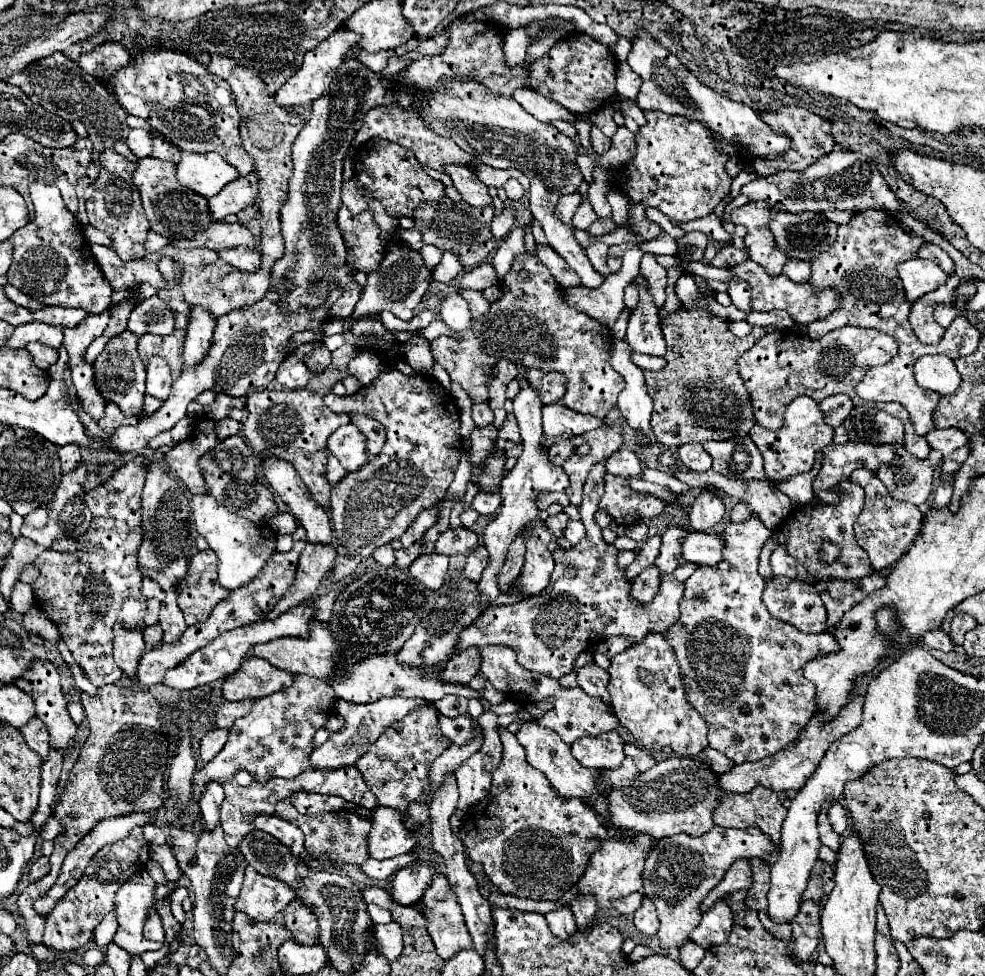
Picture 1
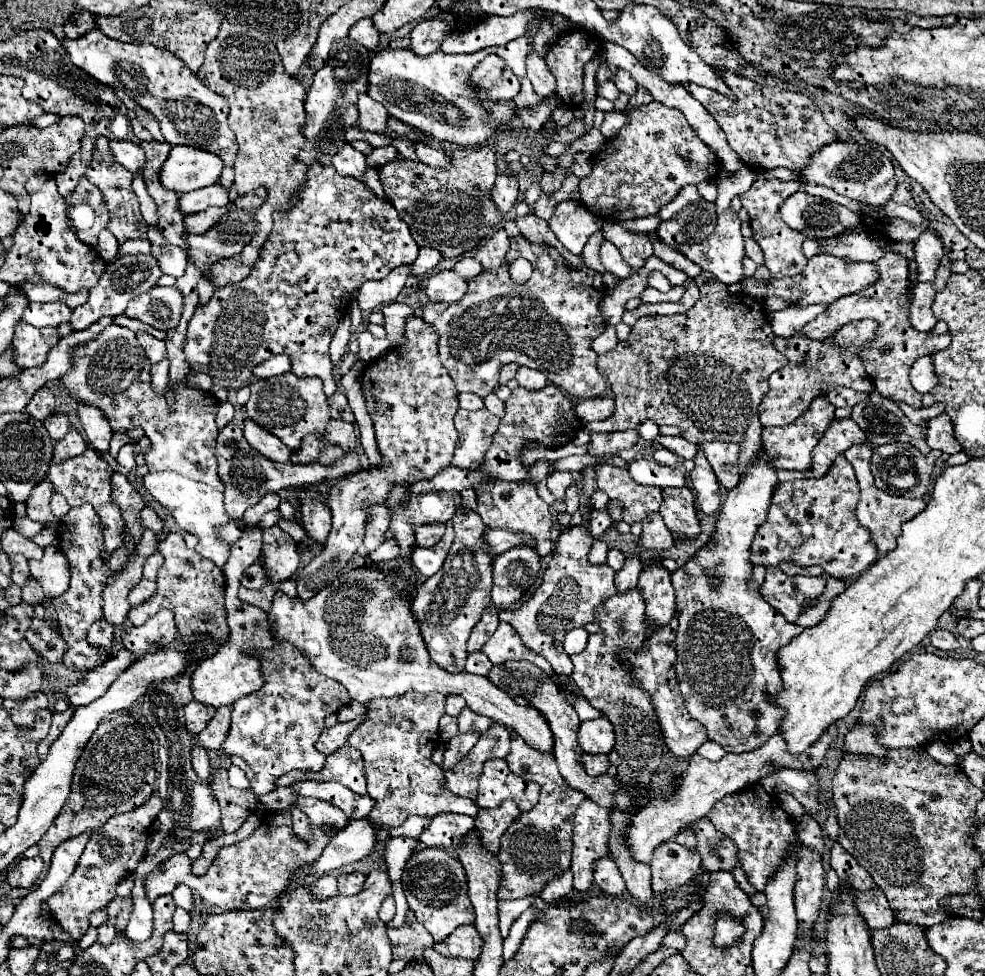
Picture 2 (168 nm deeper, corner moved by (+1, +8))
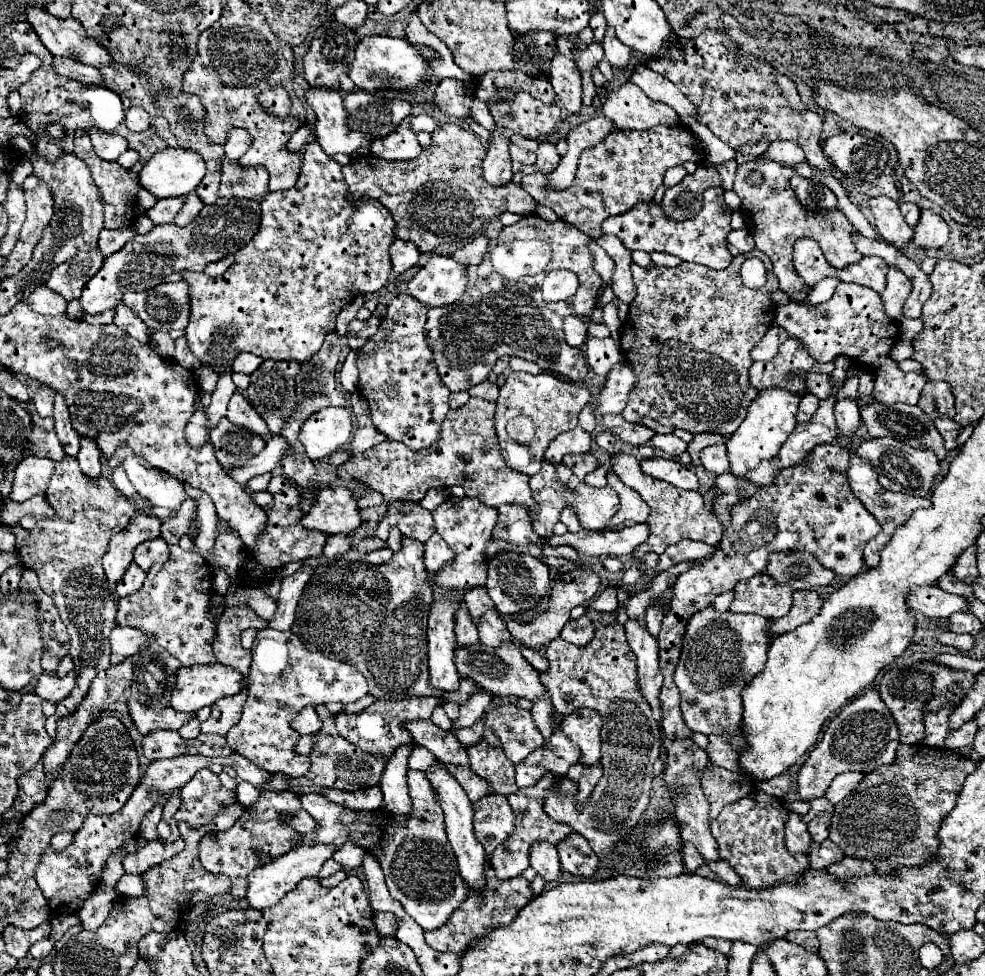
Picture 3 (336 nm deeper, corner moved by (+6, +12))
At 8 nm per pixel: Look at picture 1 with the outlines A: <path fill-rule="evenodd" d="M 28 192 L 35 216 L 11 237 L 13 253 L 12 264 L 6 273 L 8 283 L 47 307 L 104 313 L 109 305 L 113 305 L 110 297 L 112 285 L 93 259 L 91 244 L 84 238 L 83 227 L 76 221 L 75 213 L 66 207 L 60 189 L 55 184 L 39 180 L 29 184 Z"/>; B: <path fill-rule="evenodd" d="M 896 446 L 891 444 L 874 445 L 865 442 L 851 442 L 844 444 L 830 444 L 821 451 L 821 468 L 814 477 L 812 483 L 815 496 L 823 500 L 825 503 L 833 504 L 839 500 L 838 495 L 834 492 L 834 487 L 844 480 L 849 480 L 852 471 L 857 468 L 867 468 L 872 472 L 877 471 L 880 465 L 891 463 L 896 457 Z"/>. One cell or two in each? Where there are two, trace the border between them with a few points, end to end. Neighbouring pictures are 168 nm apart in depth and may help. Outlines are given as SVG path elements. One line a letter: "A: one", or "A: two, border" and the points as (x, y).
A: one
B: one

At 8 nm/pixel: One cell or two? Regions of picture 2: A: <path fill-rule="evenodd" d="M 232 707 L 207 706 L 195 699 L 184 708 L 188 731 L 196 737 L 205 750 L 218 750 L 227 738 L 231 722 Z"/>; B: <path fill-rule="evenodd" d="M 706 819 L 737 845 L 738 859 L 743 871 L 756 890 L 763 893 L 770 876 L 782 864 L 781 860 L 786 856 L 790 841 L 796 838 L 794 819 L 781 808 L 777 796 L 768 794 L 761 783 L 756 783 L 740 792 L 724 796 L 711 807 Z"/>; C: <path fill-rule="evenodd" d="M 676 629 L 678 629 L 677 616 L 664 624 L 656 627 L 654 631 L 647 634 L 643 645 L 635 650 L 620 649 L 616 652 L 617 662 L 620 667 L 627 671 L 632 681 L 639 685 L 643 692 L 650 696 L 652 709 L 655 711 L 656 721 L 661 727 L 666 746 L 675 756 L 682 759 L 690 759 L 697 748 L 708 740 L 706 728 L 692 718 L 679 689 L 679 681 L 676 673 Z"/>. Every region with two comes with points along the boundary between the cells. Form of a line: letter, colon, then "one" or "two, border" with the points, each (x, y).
A: two, border (218, 708), (207, 722), (197, 736)
B: one
C: one

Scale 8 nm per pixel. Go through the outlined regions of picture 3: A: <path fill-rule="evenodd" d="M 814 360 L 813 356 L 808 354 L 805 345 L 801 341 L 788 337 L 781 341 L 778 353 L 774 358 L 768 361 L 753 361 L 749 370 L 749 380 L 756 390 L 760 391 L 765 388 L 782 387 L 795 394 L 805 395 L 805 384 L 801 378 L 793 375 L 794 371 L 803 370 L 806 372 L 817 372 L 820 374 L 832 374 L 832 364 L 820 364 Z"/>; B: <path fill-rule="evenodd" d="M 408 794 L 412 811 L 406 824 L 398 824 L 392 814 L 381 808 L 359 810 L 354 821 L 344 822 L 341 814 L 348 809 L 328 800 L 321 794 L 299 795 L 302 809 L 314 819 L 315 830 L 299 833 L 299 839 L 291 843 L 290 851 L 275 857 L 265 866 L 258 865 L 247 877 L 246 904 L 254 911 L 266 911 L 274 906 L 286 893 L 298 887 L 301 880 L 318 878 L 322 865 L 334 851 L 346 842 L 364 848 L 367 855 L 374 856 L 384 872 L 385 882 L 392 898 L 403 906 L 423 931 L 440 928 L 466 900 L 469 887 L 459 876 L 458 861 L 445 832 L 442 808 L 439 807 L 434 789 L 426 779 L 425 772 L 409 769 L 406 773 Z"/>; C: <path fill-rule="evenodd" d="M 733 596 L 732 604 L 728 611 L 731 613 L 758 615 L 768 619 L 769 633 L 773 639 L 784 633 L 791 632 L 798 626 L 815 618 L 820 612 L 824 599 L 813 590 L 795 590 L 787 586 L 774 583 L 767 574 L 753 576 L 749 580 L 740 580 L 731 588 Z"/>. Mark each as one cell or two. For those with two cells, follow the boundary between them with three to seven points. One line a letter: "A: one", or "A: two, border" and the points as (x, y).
A: one
B: two, border (291, 847), (325, 843), (335, 850)
C: two, border (793, 591), (792, 603), (788, 611), (781, 617), (768, 620)

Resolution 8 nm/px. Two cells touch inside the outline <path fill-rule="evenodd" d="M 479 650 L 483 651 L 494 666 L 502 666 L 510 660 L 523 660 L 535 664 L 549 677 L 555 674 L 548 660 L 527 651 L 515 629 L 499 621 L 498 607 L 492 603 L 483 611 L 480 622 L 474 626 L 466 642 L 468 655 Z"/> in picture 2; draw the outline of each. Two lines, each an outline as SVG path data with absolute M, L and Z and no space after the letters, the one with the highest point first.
M491 603L491 605L486 608L486 611L483 611L480 622L474 626L469 635L469 639L466 642L466 652L468 655L481 650L481 647L483 647L485 642L487 642L489 637L495 632L499 622L498 607Z
M499 622L495 632L481 647L481 650L494 666L502 666L510 660L523 660L535 664L549 677L555 674L548 660L534 652L527 651L520 640L519 634L507 623Z

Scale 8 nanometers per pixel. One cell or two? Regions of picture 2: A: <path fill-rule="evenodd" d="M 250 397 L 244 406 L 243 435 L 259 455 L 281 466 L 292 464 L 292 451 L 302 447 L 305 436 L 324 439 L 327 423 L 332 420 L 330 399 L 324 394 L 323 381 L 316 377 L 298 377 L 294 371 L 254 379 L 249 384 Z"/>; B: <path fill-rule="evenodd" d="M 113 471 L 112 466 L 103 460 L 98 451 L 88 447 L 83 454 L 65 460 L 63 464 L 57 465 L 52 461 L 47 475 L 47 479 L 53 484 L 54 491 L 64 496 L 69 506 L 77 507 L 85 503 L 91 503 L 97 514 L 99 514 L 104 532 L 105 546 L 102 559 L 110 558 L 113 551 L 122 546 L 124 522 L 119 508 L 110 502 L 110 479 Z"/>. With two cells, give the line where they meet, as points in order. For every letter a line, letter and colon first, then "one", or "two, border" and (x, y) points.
A: two, border (245, 418), (252, 419), (272, 435), (278, 437), (292, 450)
B: one

